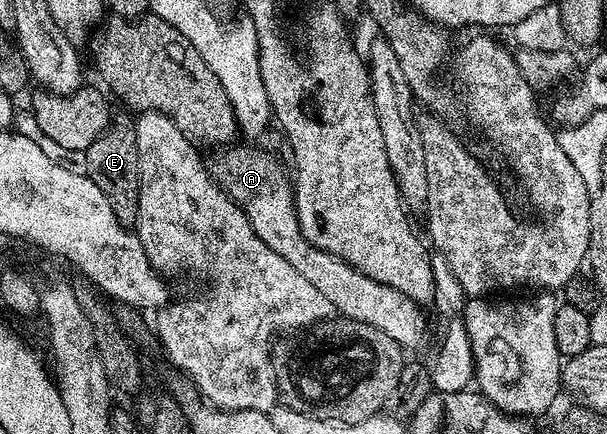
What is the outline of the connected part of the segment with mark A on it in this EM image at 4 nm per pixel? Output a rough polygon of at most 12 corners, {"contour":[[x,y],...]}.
{"contour":[[227,147],[208,173],[254,233],[346,320],[410,352],[418,302],[301,235],[290,174],[269,153]]}

